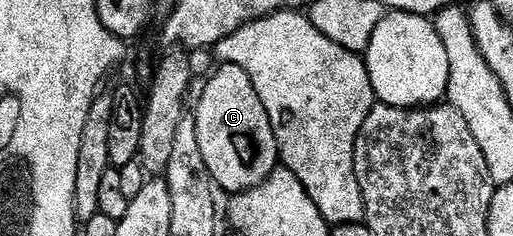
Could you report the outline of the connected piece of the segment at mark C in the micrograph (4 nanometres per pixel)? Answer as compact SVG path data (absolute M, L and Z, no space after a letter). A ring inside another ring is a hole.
M220 64L219 70L207 81L203 94L199 97L199 106L193 110L197 123L197 143L201 143L201 155L205 155L205 167L209 171L212 182L227 195L244 193L269 179L269 175L280 164L279 144L273 135L273 123L269 123L269 115L265 111L265 103L261 103L261 95L257 95L257 87L253 87L253 79L241 67Z

